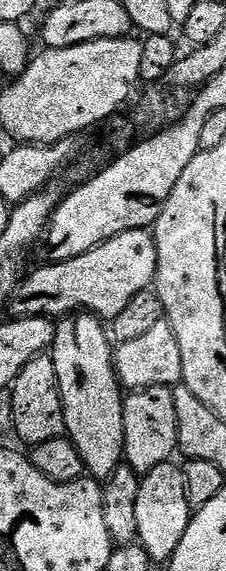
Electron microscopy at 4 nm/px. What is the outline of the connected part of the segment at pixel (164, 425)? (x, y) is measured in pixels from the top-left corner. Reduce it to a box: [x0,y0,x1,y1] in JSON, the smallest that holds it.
[123,386,179,476]

